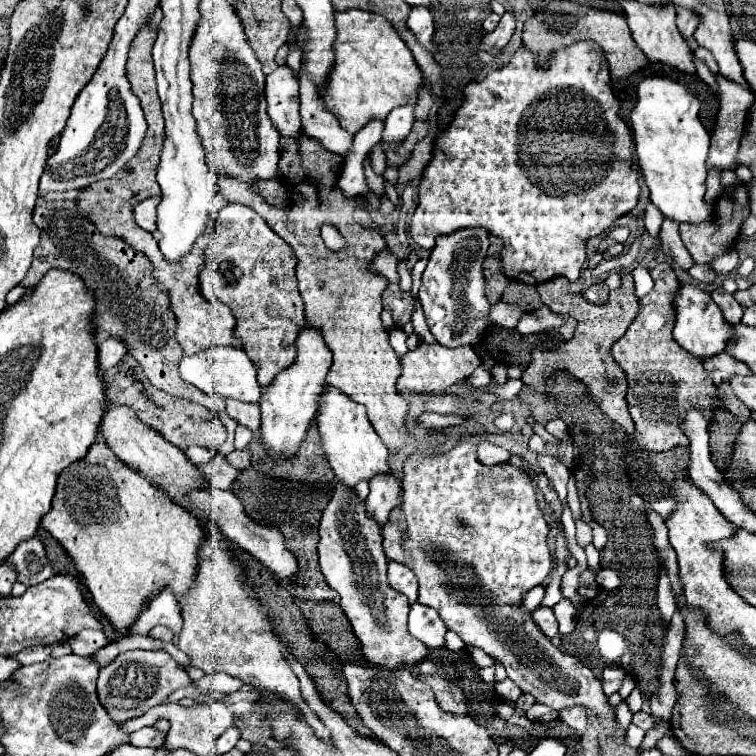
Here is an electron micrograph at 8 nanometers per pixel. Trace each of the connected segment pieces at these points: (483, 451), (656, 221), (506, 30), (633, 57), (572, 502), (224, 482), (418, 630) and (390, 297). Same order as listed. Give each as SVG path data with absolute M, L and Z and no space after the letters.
M483 441L477 449L477 459L483 463L483 465L501 465L505 461L509 461L511 453L503 447L497 447L489 441Z
M649 203L647 207L647 213L645 213L645 225L647 225L647 231L651 235L657 235L659 233L659 227L661 227L661 213L657 213L657 207L653 203Z
M505 11L501 21L499 21L499 25L497 25L497 29L483 37L479 49L481 51L491 51L491 49L499 51L499 49L503 49L509 43L513 31L515 31L515 13L513 11Z
M565 1L565 11L551 11L551 9L543 9L543 11L535 11L523 29L523 43L529 51L533 51L537 57L547 57L553 51L559 51L567 45L573 45L575 41L595 41L601 45L601 49L607 55L609 67L611 67L611 77L615 81L629 77L631 73L637 73L639 69L647 69L649 61L645 57L645 53L641 53L641 49L637 47L637 43L631 37L629 25L625 21L623 15L611 13L611 11L599 11L599 9L591 9L591 7L583 7L583 5L573 5L569 1Z
M570 473L567 489L568 489L567 495L568 505L571 511L573 512L573 517L577 519L577 517L581 515L581 508L573 473Z
M215 455L213 461L205 463L205 465L199 465L201 473L205 475L207 483L211 487L217 487L217 489L231 489L231 485L237 481L239 477L239 469L233 467L225 455Z
M417 603L411 605L409 631L413 635L417 635L431 649L443 649L445 647L447 627L435 609L429 609L429 607L423 607Z
M389 285L385 291L383 291L383 305L391 311L393 315L393 321L397 327L411 321L411 315L415 311L415 303L413 303L413 295L411 291L401 291L399 285Z

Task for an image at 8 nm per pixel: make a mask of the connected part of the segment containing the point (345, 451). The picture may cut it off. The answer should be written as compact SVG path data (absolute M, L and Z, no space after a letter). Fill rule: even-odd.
M331 385L321 395L317 427L321 433L327 459L337 479L345 487L353 489L359 481L369 481L379 473L385 475L393 473L393 469L389 467L389 451L385 449L385 445L381 445L381 437L373 433L373 425L369 425L369 419L365 417L365 409L361 409L361 405L357 405L355 401L349 401L349 397L337 393L337 389L333 389Z

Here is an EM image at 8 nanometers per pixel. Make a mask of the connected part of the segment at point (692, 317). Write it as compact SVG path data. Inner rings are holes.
M681 285L681 289L677 291L677 297L675 297L675 315L677 315L675 329L673 329L675 341L685 351L689 351L695 359L707 359L707 357L713 357L717 353L723 353L727 343L735 335L733 327L723 319L723 313L713 303L711 295L707 291L701 291L699 287Z

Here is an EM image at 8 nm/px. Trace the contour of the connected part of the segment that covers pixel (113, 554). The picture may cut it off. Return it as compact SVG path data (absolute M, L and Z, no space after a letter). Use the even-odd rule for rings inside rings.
M103 441L93 443L83 459L61 471L51 511L41 519L41 525L71 555L79 573L85 577L93 601L109 617L119 637L125 637L127 629L137 621L143 599L147 595L153 599L169 585L181 601L185 589L189 589L193 583L193 569L197 569L197 549L201 547L203 537L201 523L189 511L175 505L161 489L119 461Z

